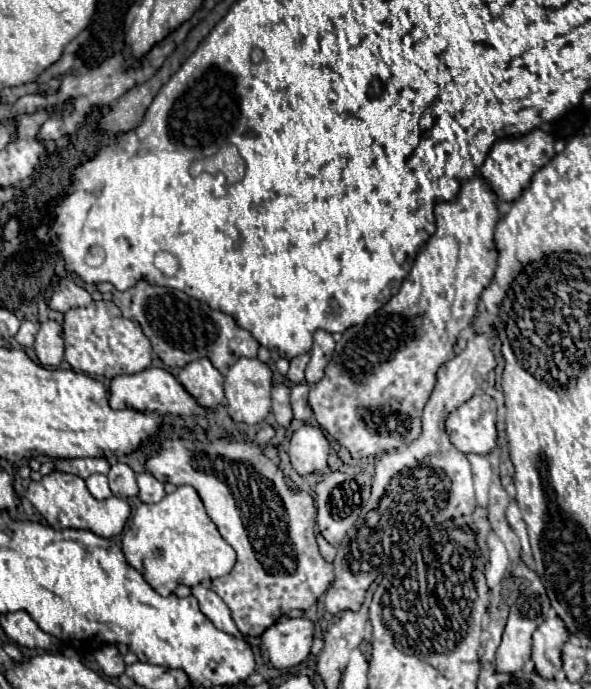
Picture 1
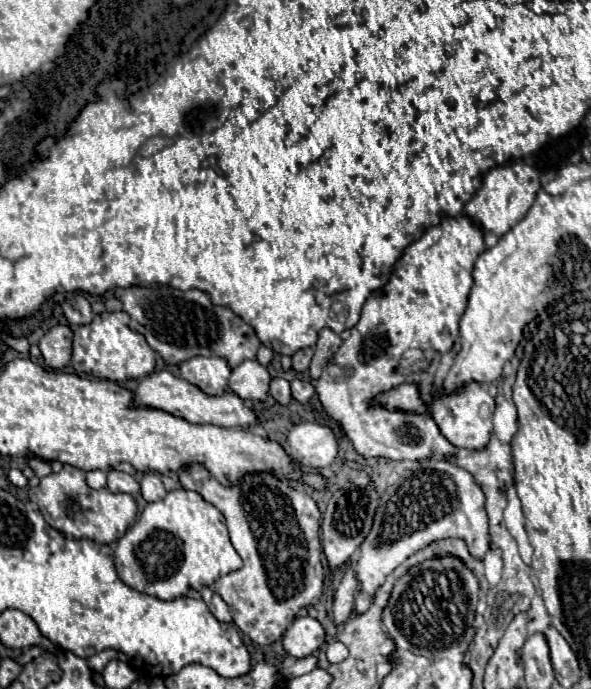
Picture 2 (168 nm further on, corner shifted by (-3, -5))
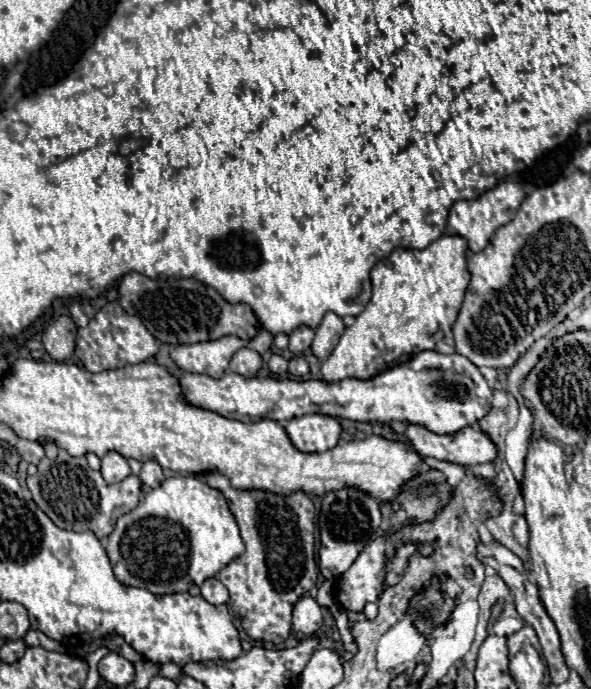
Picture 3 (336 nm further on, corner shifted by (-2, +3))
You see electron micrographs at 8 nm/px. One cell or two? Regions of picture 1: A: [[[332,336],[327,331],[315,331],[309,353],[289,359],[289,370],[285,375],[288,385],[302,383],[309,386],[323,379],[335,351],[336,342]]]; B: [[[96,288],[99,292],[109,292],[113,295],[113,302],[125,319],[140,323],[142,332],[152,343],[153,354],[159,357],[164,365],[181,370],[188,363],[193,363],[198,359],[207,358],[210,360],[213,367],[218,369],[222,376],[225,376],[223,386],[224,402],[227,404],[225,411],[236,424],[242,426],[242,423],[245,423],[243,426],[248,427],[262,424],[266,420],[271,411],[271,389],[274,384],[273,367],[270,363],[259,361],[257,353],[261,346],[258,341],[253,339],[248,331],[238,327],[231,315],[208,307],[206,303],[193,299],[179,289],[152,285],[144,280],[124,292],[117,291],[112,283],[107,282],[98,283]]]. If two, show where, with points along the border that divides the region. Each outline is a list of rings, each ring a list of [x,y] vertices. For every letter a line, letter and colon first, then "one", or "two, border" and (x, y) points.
A: two, border (309, 353), (309, 360), (304, 372), (305, 383)
B: two, border (256, 358), (247, 356), (238, 358), (227, 369), (225, 375)

